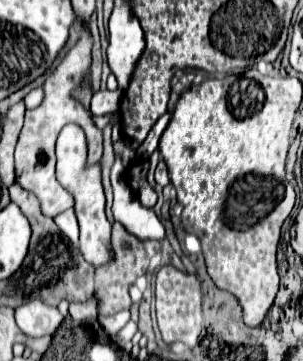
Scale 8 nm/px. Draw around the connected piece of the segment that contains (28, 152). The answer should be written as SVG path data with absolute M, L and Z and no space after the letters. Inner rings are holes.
M82 26L80 40L76 42L76 46L64 56L64 60L58 64L58 68L48 76L48 94L46 94L44 102L34 110L26 110L26 122L24 122L24 128L20 132L20 140L16 146L16 184L20 184L24 190L34 192L38 196L42 214L48 218L56 218L58 214L62 214L64 210L74 206L72 194L66 188L62 188L62 184L54 176L54 166L56 166L54 144L56 144L60 130L70 122L78 124L84 130L86 140L88 140L88 165L97 163L102 156L102 130L98 130L94 126L90 112L86 108L82 108L82 104L78 104L70 96L72 88L76 88L76 84L82 80L82 76L90 70L90 48L92 48L90 28Z

